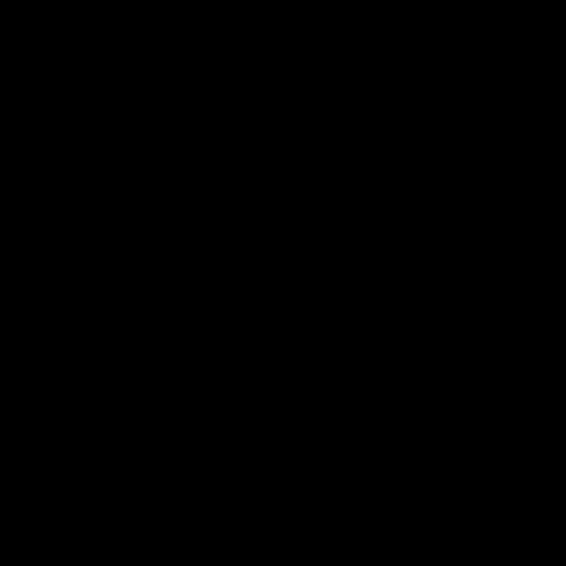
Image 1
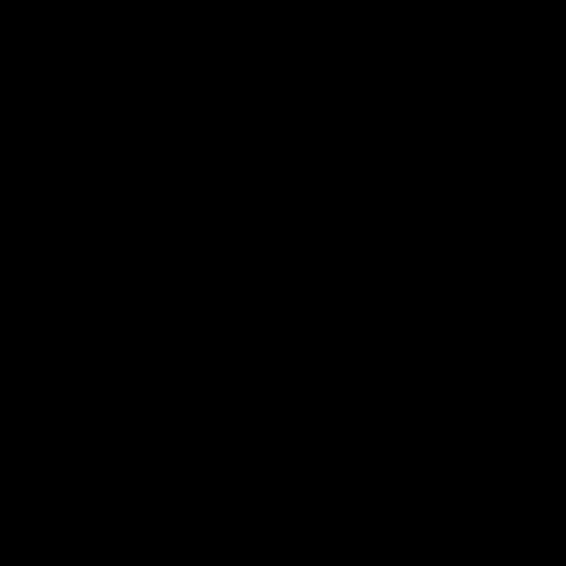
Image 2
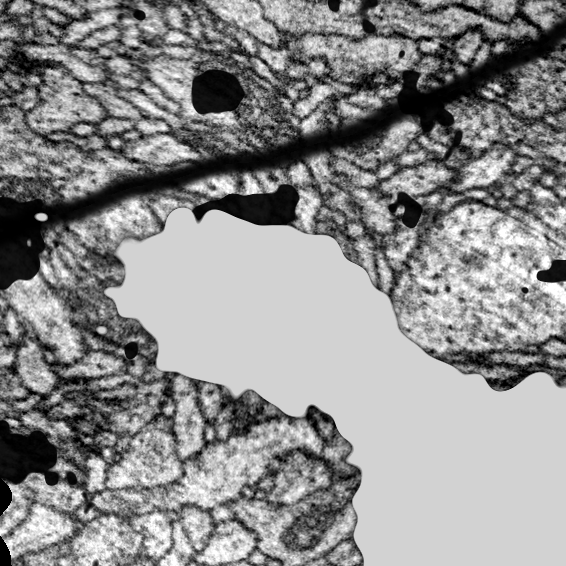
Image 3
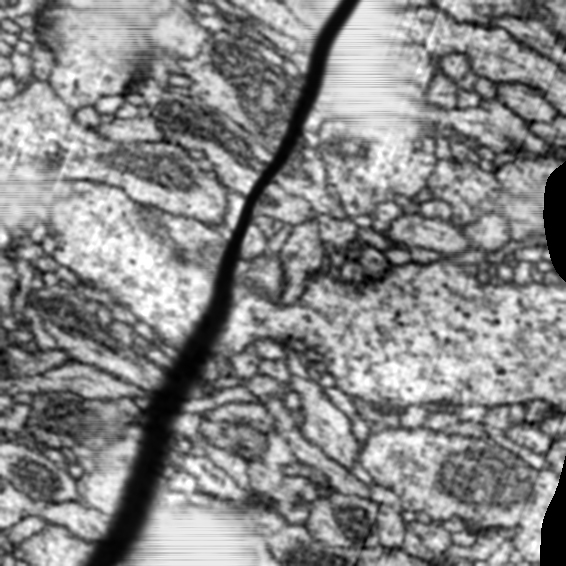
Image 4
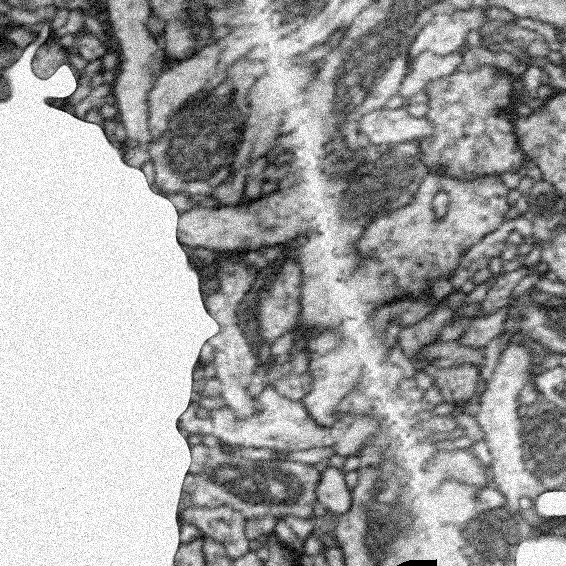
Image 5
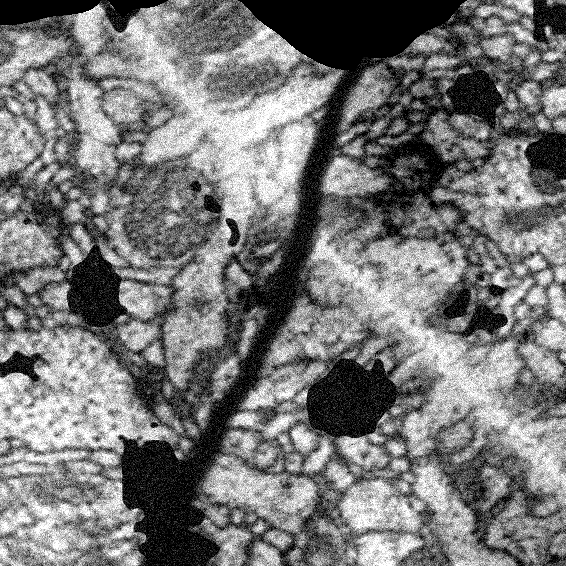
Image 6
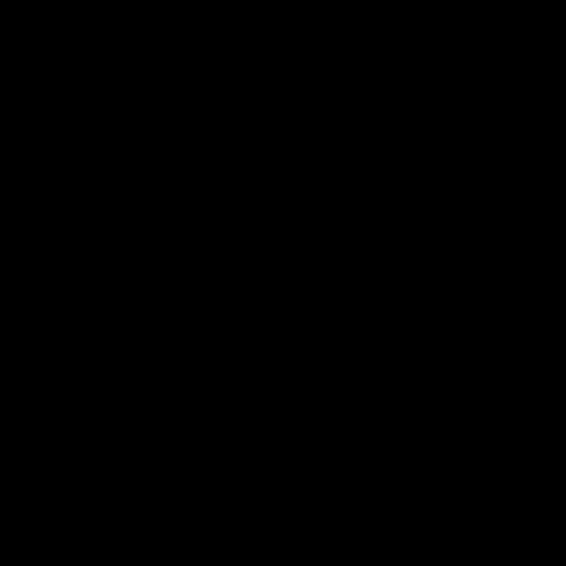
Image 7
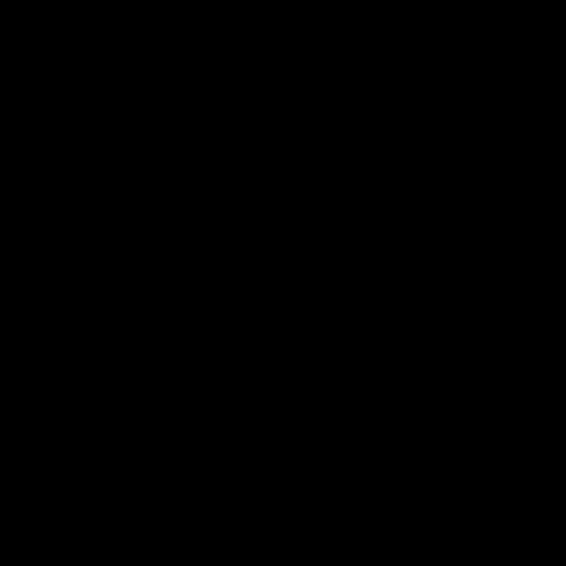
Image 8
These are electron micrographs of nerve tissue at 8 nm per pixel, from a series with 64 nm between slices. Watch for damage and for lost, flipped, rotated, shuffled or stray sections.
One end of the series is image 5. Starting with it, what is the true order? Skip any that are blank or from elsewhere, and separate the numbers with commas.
5, 6, 3, 4

